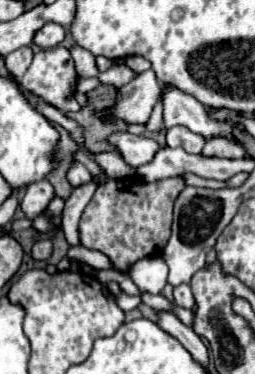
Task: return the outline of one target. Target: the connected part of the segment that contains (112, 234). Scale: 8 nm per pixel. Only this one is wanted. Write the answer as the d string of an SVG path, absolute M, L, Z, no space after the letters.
M173 176L155 184L145 184L135 178L107 178L97 186L91 202L83 210L79 224L83 246L107 254L113 266L121 272L125 272L133 262L161 252L171 236L173 202L183 188L183 176Z

